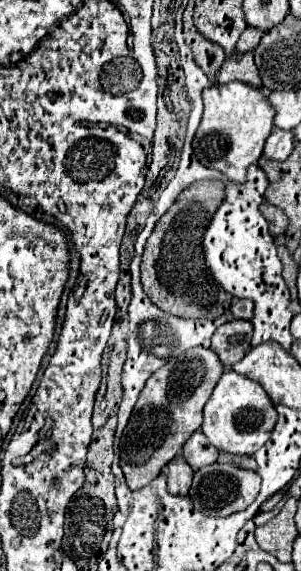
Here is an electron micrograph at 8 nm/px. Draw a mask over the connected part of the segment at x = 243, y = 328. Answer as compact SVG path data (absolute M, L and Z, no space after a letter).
M229 321L221 325L213 337L211 337L211 349L217 353L219 361L223 363L225 369L231 369L245 353L249 351L253 335L253 325L249 321Z

